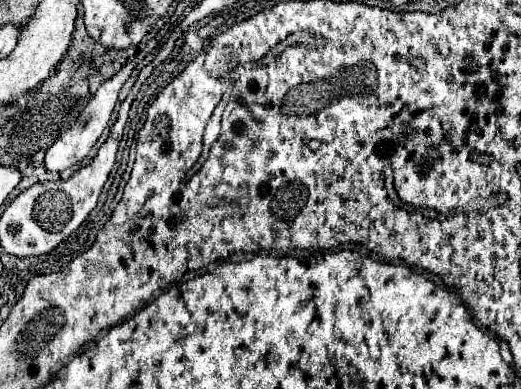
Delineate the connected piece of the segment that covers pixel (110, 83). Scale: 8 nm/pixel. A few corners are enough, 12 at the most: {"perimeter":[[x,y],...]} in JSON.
{"perimeter":[[124,65],[48,147],[46,169],[64,171],[88,155],[130,77]]}

